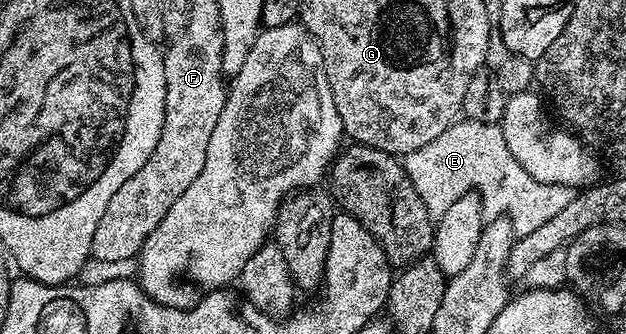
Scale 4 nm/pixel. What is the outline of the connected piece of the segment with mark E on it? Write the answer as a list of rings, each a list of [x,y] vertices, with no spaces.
[[[455,120],[448,129],[440,132],[440,136],[436,136],[436,140],[405,155],[404,165],[406,175],[412,180],[420,200],[424,200],[431,219],[441,218],[452,204],[456,204],[456,200],[460,200],[460,196],[474,191],[482,200],[483,211],[490,216],[505,216],[518,236],[552,220],[552,216],[556,216],[556,212],[565,208],[575,196],[575,191],[569,186],[549,186],[528,176],[528,172],[520,168],[516,156],[508,152],[502,127],[498,124]]]

